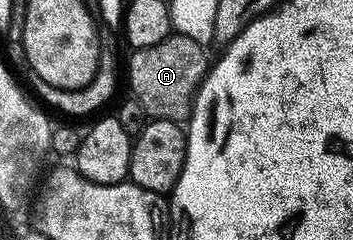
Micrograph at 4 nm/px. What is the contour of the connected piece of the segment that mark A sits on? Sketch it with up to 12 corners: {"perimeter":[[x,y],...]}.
{"perimeter":[[174,32],[129,57],[132,100],[184,122],[210,68],[206,46]]}

